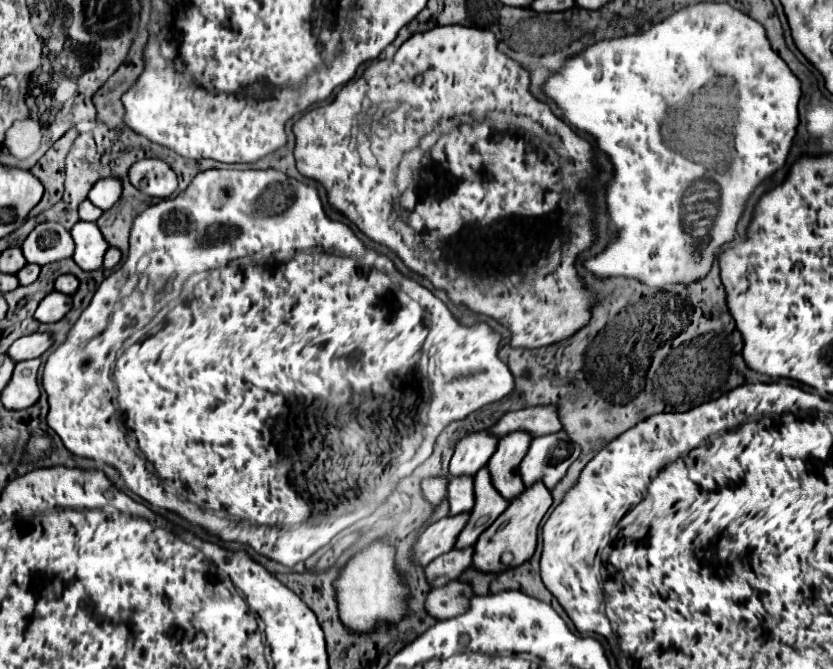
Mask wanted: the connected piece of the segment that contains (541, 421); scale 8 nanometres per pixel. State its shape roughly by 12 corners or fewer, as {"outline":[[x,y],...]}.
{"outline":[[554,406],[504,414],[488,432],[502,438],[528,432],[534,438],[562,426]]}

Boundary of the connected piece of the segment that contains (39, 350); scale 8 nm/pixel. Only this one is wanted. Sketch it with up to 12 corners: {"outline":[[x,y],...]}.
{"outline":[[48,334],[18,338],[8,356],[14,362],[42,356],[50,348]]}

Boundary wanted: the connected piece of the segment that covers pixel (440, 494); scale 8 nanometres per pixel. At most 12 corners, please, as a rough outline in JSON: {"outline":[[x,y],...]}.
{"outline":[[446,478],[422,480],[422,494],[438,506],[446,496]]}

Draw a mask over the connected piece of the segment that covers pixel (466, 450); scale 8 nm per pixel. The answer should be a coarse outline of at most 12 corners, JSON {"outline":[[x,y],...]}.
{"outline":[[488,432],[456,444],[452,476],[476,476],[496,452]]}

